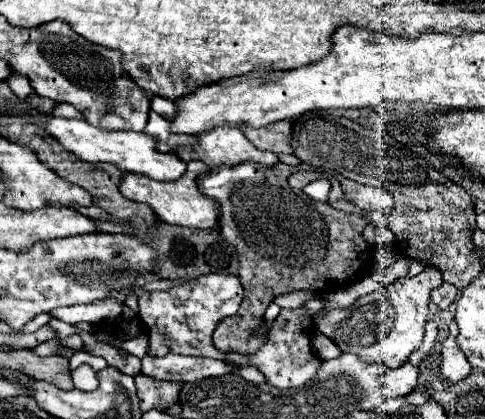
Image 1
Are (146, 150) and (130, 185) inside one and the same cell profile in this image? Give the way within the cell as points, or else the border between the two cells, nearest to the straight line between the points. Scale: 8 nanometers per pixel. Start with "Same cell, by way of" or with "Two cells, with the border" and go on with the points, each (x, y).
Two cells, with the border (126, 173), (146, 176), (148, 179), (153, 179), (160, 183), (174, 183), (174, 181), (180, 180), (186, 175), (187, 163)

